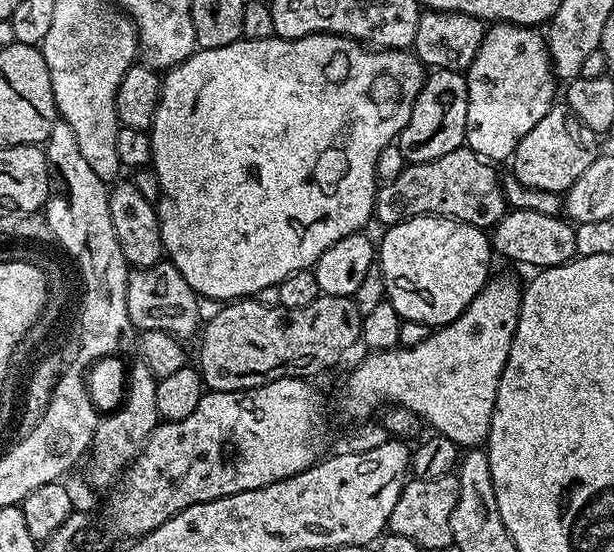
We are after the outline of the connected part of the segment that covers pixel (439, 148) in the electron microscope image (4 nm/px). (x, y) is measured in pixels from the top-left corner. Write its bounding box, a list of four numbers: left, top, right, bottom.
[397,70,469,163]

